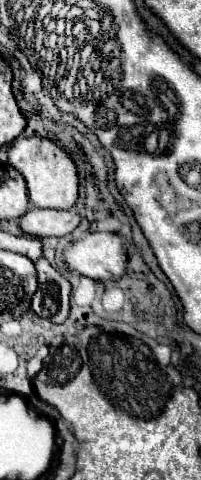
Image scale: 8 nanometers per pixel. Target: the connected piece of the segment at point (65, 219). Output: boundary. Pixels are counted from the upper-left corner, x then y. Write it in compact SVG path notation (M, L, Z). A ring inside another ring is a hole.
M28 210L20 220L20 230L32 238L62 238L78 226L80 218L74 210Z

